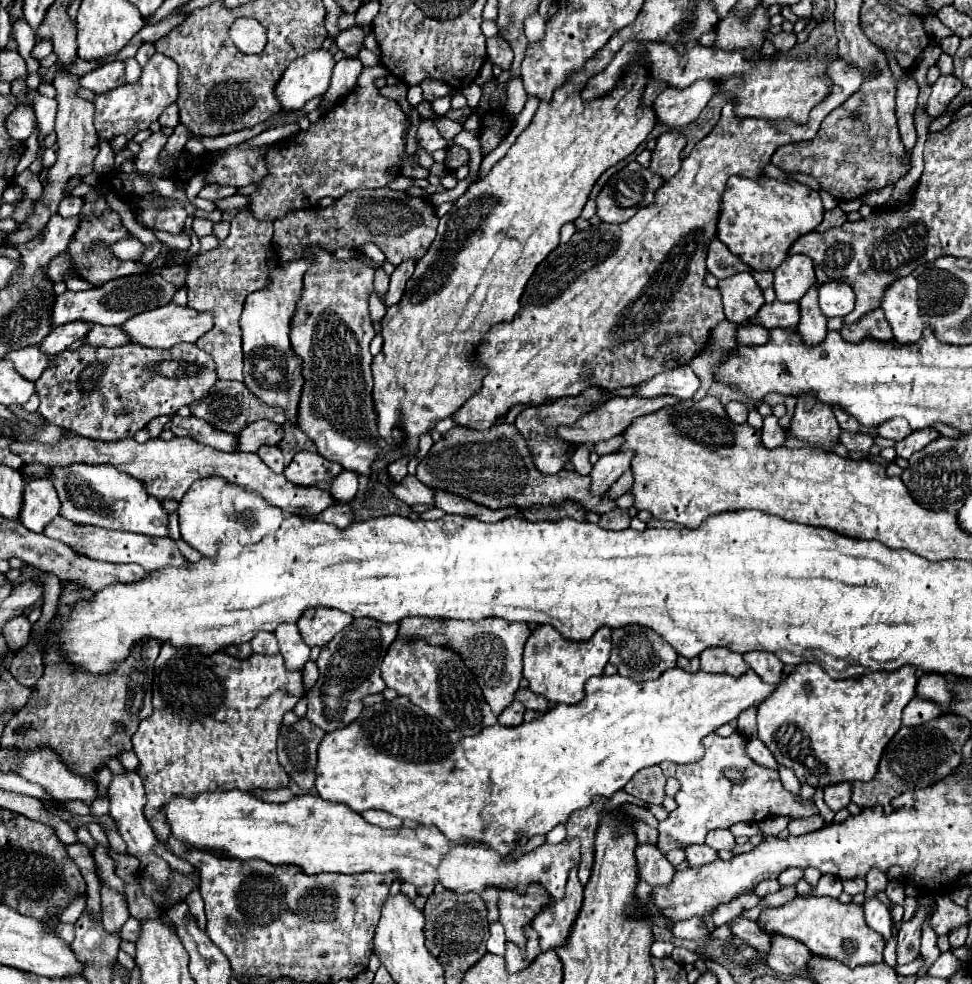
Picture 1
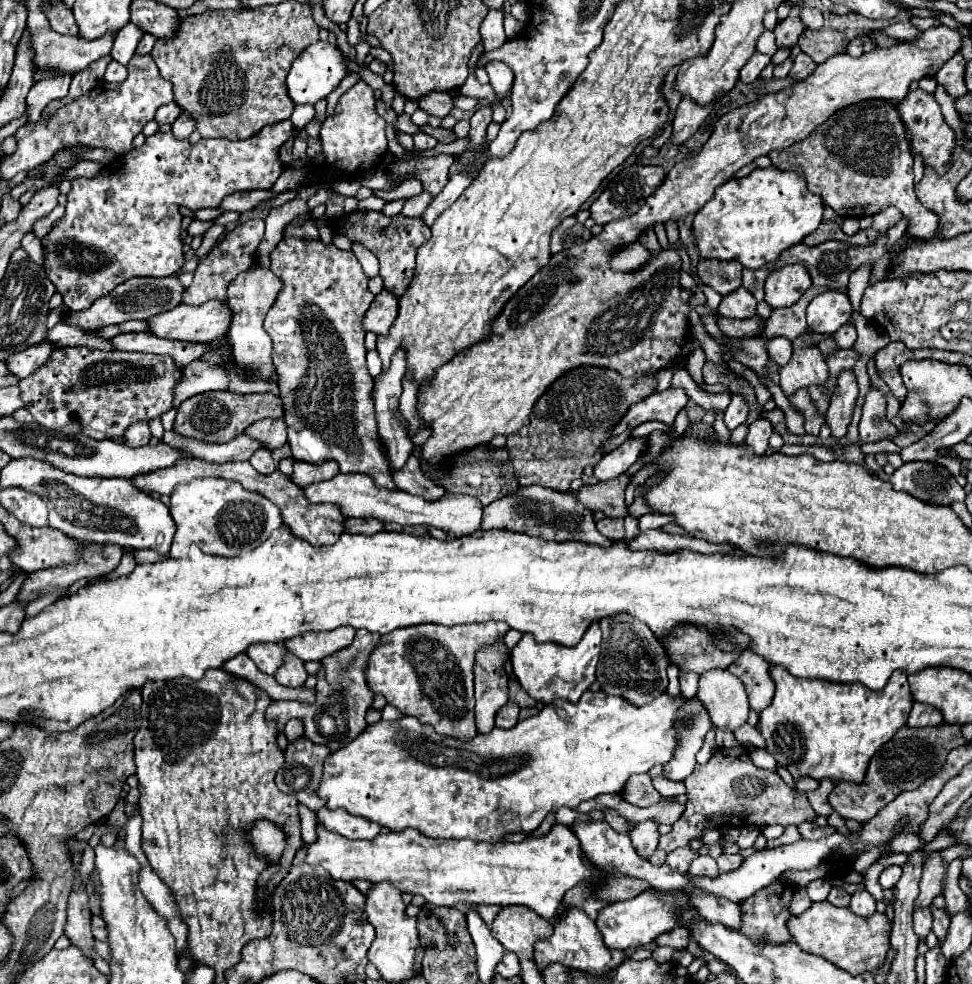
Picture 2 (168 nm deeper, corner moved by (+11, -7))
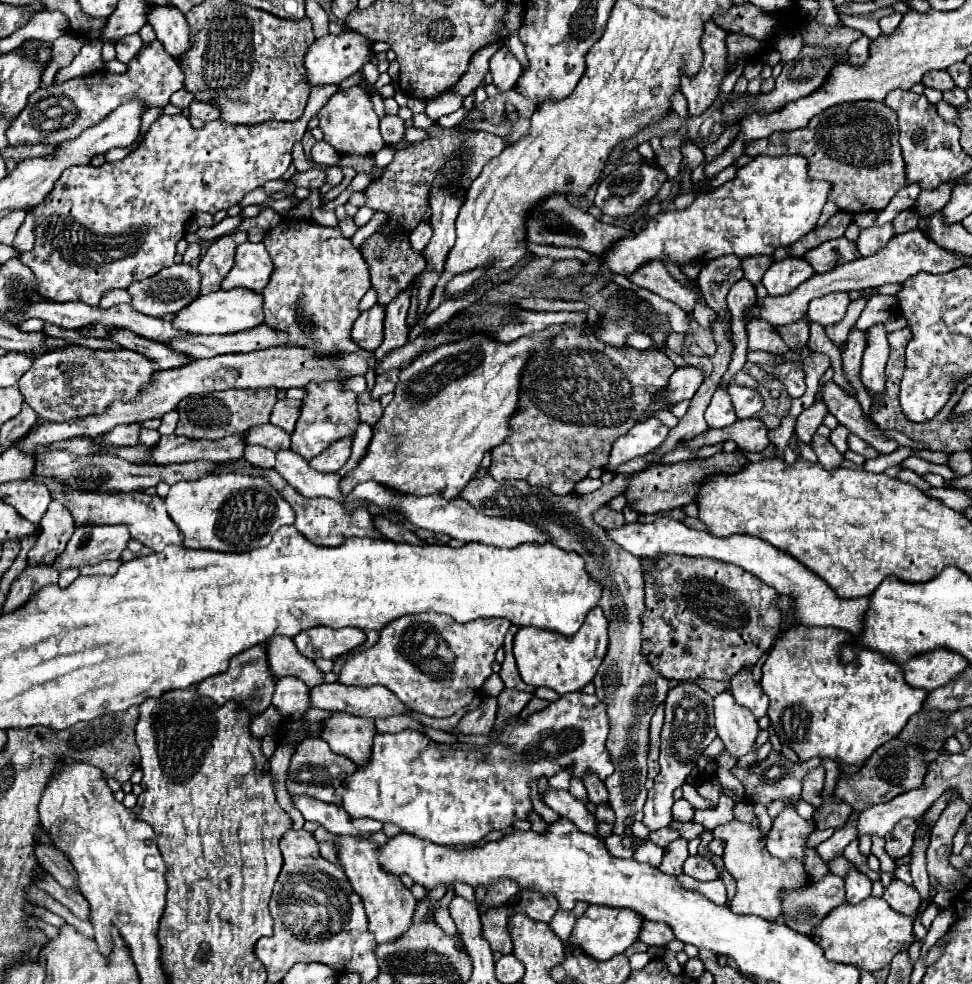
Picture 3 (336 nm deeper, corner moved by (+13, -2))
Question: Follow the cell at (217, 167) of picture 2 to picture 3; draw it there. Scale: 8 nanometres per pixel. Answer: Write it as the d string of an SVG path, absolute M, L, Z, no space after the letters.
M316 85L312 87L310 91L310 99L308 99L308 105L302 113L300 119L296 121L288 121L288 123L260 123L256 127L244 127L244 125L232 125L232 123L226 123L222 119L216 119L216 121L208 121L204 123L200 129L194 129L188 121L188 117L184 115L162 115L154 121L154 125L150 127L150 131L146 133L146 139L144 139L144 145L140 145L132 155L128 155L126 159L122 161L114 161L114 163L104 163L102 167L92 167L92 165L78 165L78 167L68 167L64 169L64 173L60 175L60 179L54 183L52 187L52 193L36 207L30 207L30 211L34 213L36 217L36 225L34 225L34 249L28 251L28 253L22 253L20 255L20 261L32 269L34 277L36 277L36 293L40 297L44 297L46 301L56 301L56 303L64 303L64 301L82 301L86 305L98 305L100 297L104 295L104 291L110 291L110 289L126 289L130 287L130 283L134 281L142 281L142 279L148 279L152 275L156 275L158 271L162 271L164 267L172 265L174 263L174 255L176 255L176 243L184 237L186 233L186 225L190 223L190 219L196 215L196 213L216 213L220 209L230 209L232 205L238 205L246 193L262 187L266 181L272 181L272 179L280 179L286 169L292 165L292 145L296 141L300 141L306 133L306 127L308 127L308 121L324 107L324 103L338 91L338 85Z

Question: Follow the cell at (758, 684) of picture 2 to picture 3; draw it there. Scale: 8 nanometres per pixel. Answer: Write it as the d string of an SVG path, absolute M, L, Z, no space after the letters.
M740 671L740 675L736 675L736 679L730 681L730 687L732 687L732 695L738 705L750 709L756 719L766 715L768 695L764 695L762 687L754 683L750 671Z

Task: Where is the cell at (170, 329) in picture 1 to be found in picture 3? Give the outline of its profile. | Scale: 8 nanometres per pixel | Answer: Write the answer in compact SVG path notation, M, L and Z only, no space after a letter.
M236 287L230 291L220 289L216 293L198 297L184 311L176 313L176 319L172 323L176 329L182 329L182 331L194 333L194 335L214 335L214 333L216 335L232 335L232 333L252 329L252 327L258 327L260 323L264 323L262 303L264 303L264 297L260 293L248 291L244 287Z

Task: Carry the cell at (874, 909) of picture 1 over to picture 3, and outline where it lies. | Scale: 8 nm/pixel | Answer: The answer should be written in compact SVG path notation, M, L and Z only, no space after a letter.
M852 867L848 871L848 875L844 877L844 881L846 881L846 901L848 903L856 905L856 903L860 903L860 901L864 901L864 899L870 897L872 881L864 873L860 873L858 869Z

